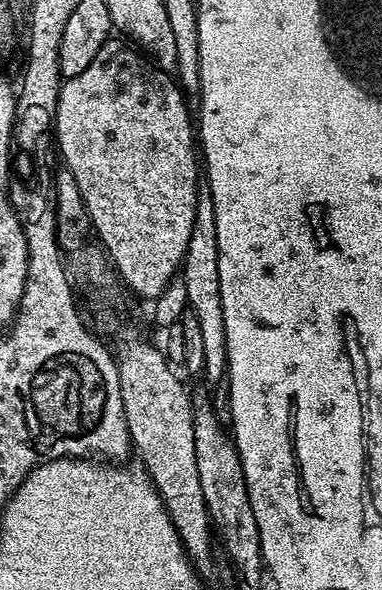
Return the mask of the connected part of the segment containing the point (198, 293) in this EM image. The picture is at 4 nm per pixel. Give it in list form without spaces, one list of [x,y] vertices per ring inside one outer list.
[[[200,187],[197,211],[194,214],[193,229],[189,236],[189,246],[183,259],[181,278],[185,282],[188,307],[191,307],[200,323],[201,335],[204,339],[205,366],[203,371],[211,383],[219,385],[224,381],[227,367],[227,343],[225,342],[224,315],[221,314],[220,278],[217,263],[217,228],[214,217],[211,191]]]

